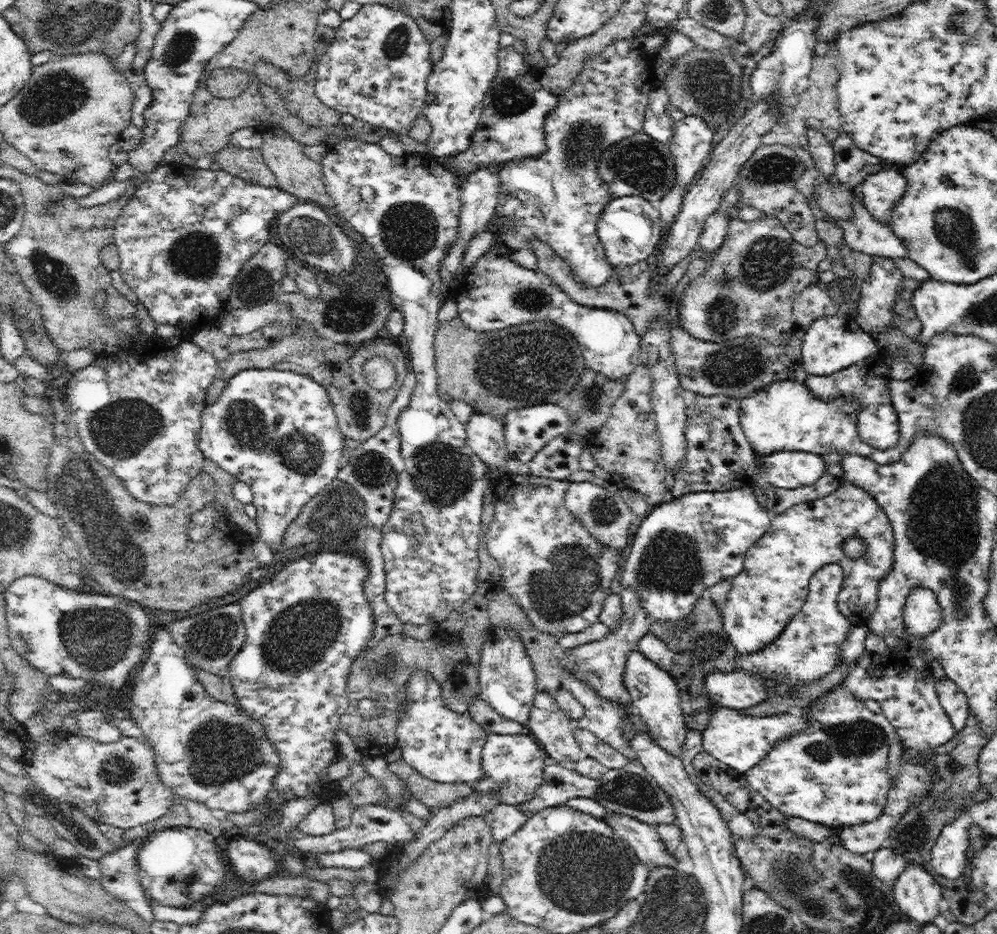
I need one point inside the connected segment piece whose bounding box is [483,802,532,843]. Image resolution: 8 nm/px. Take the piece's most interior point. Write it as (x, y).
(504, 820)

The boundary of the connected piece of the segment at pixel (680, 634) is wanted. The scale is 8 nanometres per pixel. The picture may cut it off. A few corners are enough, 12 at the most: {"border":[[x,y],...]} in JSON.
{"border":[[706,590],[686,618],[650,620],[671,647],[686,714],[712,704],[704,678],[737,669],[737,646]]}

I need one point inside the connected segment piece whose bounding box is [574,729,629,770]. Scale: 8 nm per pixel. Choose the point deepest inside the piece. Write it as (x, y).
(607, 755)

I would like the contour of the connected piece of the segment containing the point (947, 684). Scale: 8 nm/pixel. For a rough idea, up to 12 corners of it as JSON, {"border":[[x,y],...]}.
{"border":[[945,675],[935,682],[941,705],[954,725],[971,712],[965,692]]}

